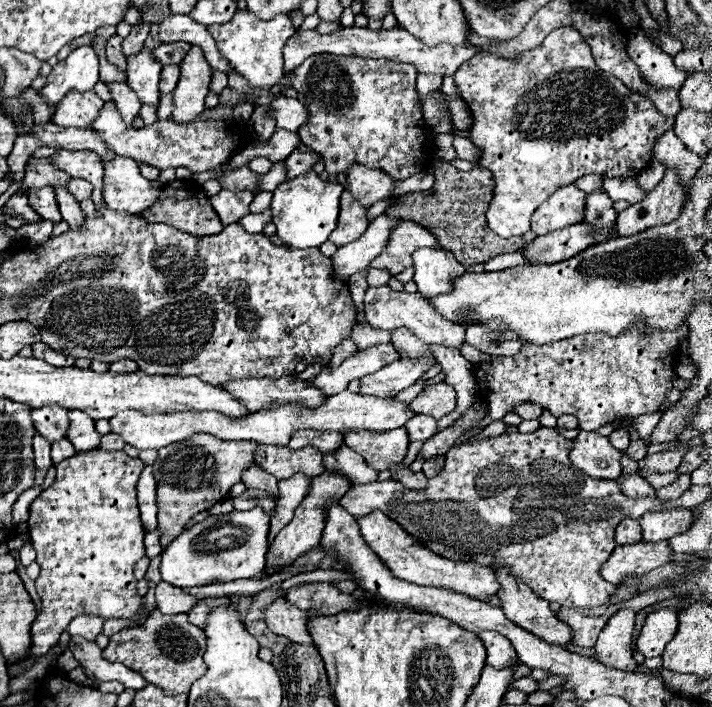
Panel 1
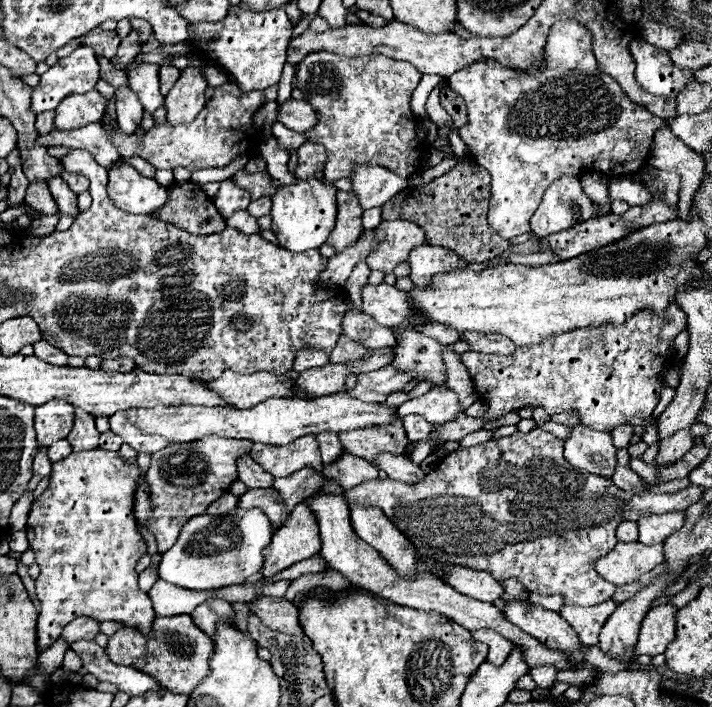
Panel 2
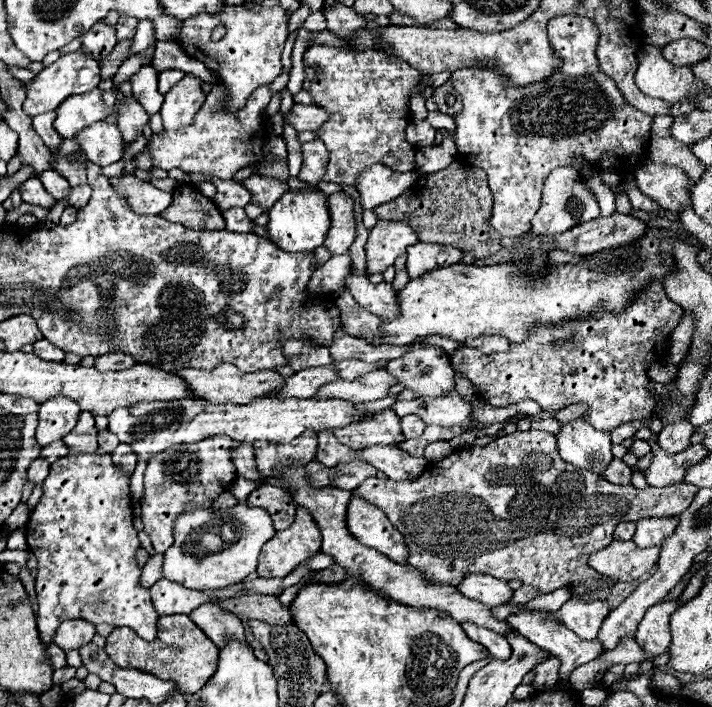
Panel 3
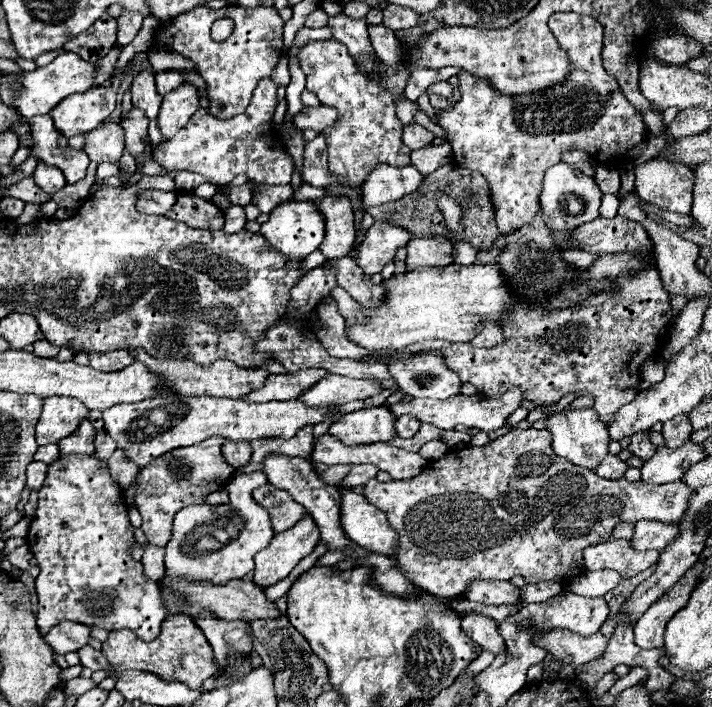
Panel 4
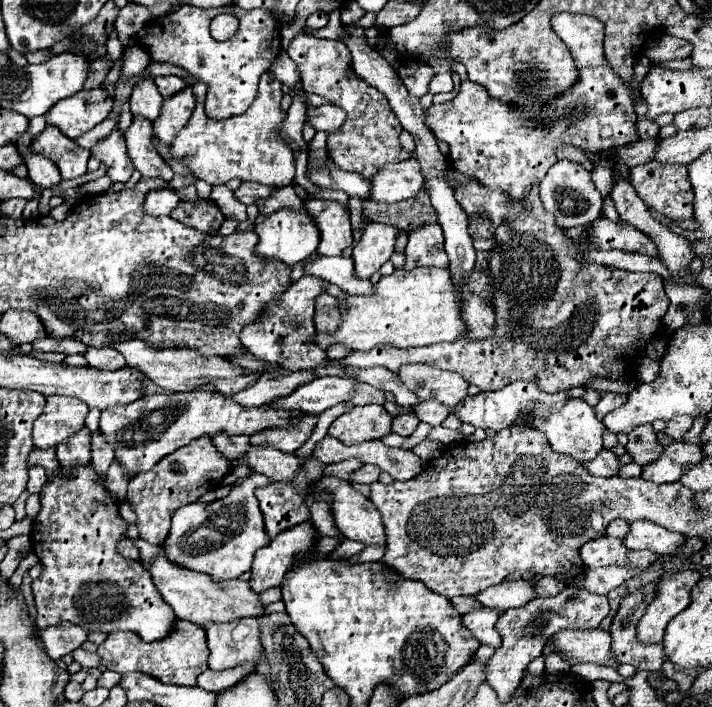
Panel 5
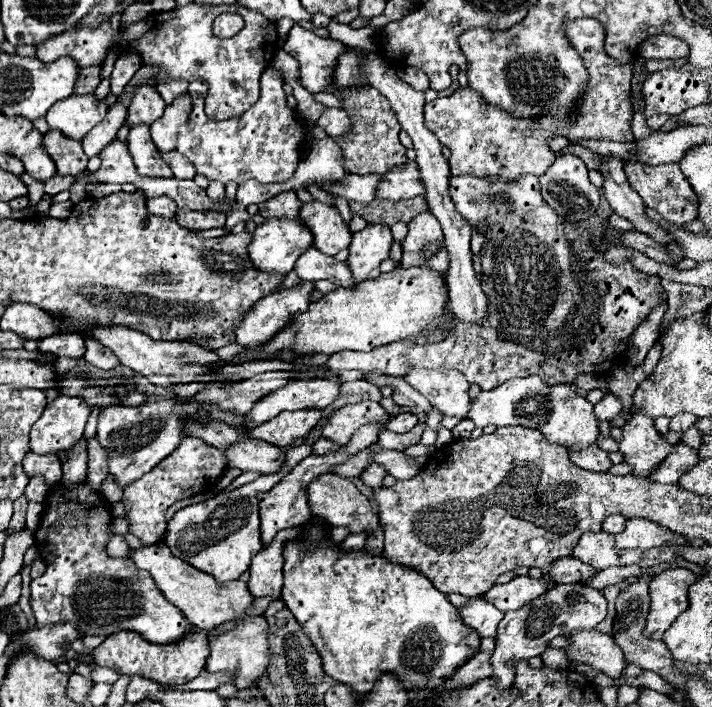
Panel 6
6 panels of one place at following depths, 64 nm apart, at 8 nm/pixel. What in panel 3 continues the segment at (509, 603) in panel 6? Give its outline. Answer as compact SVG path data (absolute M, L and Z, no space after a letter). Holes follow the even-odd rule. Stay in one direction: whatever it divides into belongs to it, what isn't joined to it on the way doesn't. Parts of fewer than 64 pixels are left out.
M466 574L462 582L458 584L458 590L472 600L478 600L488 606L498 606L506 604L512 598L512 590L508 588L508 582L504 580L494 580L492 576L486 574Z

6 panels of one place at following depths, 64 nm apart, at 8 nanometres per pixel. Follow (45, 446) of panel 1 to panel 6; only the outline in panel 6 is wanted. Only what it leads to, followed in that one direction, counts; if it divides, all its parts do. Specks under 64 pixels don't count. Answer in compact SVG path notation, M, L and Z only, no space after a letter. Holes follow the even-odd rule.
M34 476L32 480L30 480L30 484L26 486L26 498L28 500L34 500L34 502L44 502L44 498L46 498L46 494L48 494L48 490L50 490L50 486L42 480L42 476Z

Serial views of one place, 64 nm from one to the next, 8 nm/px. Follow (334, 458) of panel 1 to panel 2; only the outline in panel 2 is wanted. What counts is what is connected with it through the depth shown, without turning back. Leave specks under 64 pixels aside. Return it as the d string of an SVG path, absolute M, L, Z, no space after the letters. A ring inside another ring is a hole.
M344 450L344 454L338 460L324 466L322 474L326 478L336 480L342 488L350 490L350 488L354 488L354 486L358 486L362 482L376 480L378 478L378 468Z

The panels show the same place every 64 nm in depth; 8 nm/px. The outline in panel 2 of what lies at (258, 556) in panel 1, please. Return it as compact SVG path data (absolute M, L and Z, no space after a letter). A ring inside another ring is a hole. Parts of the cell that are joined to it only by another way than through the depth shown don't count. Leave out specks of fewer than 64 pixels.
M234 508L228 514L202 514L184 524L176 544L162 554L158 574L162 580L190 590L222 588L242 584L248 576L258 574L264 564L262 550L272 540L272 524L260 508Z

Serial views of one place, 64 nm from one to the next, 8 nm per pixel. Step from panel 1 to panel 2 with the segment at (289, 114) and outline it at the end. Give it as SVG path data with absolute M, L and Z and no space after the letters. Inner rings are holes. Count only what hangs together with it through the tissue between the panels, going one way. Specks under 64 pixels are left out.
M290 98L284 104L278 102L278 122L294 132L310 130L316 124L316 120L318 120L316 112L304 100Z

